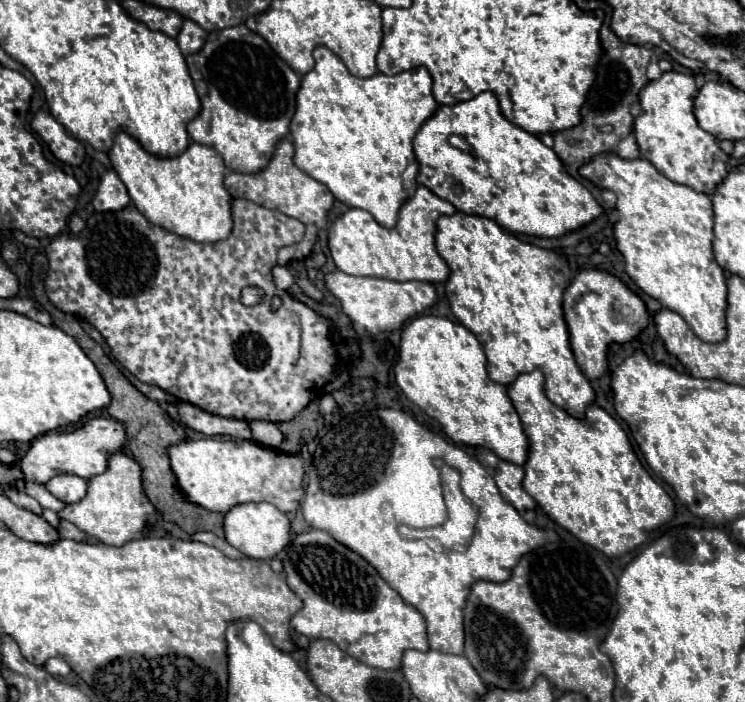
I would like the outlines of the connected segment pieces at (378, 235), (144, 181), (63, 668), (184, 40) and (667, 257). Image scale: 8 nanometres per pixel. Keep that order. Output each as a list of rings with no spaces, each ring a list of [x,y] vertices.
[[[418,185],[416,193],[404,201],[404,205],[398,211],[398,221],[392,229],[386,229],[374,221],[374,217],[364,211],[364,209],[348,209],[340,217],[336,217],[328,229],[328,247],[330,255],[336,263],[336,267],[348,275],[362,275],[362,277],[382,277],[382,279],[392,279],[392,281],[446,281],[448,277],[448,265],[446,261],[438,255],[434,247],[434,231],[436,231],[436,219],[440,215],[454,215],[456,209],[452,203],[440,199],[434,195],[430,189]]]
[[[120,129],[114,137],[114,143],[108,151],[108,159],[118,173],[120,181],[126,185],[128,195],[136,209],[154,225],[160,225],[176,235],[188,237],[192,241],[200,243],[212,243],[212,241],[222,241],[230,235],[232,229],[232,217],[230,217],[230,193],[224,189],[224,161],[218,155],[214,147],[202,145],[202,143],[190,143],[184,153],[176,157],[156,157],[148,153],[132,135],[128,135],[124,129]]]
[[[54,657],[54,659],[48,659],[46,661],[46,671],[52,673],[52,675],[58,675],[58,677],[66,677],[72,669],[70,669],[70,665],[64,659]]]
[[[184,19],[184,27],[176,37],[182,53],[184,55],[196,53],[204,45],[204,39],[206,39],[206,31],[198,23],[192,23],[192,19]]]
[[[616,153],[594,155],[580,167],[580,175],[596,187],[616,193],[620,219],[612,233],[630,279],[662,307],[676,311],[702,341],[722,341],[726,337],[726,277],[712,255],[710,197],[670,181],[646,159],[622,159]]]

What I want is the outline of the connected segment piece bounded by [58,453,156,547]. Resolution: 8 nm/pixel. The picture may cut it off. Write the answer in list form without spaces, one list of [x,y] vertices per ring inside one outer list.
[[[112,453],[108,457],[106,471],[88,479],[86,497],[80,499],[80,503],[66,505],[58,513],[58,517],[74,523],[78,529],[82,529],[84,533],[96,537],[106,545],[120,547],[126,541],[140,539],[146,535],[152,517],[156,517],[156,509],[144,495],[140,465],[124,453]]]

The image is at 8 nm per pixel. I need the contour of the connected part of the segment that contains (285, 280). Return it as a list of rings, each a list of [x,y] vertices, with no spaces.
[[[276,265],[276,267],[272,269],[272,277],[274,277],[274,283],[276,283],[278,289],[288,289],[288,287],[294,283],[290,271],[288,271],[286,267],[282,267],[282,265]]]

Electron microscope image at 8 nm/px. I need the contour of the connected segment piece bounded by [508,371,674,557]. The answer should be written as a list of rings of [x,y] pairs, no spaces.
[[[540,371],[518,375],[508,385],[508,397],[512,399],[522,421],[522,429],[528,437],[528,459],[524,463],[522,487],[536,499],[536,503],[546,515],[550,515],[552,521],[568,529],[582,543],[606,553],[608,557],[624,555],[630,549],[642,545],[652,529],[672,519],[674,503],[642,467],[628,435],[604,409],[600,409],[598,405],[588,405],[584,419],[572,417],[568,411],[556,407],[546,399],[542,385],[544,375]]]

